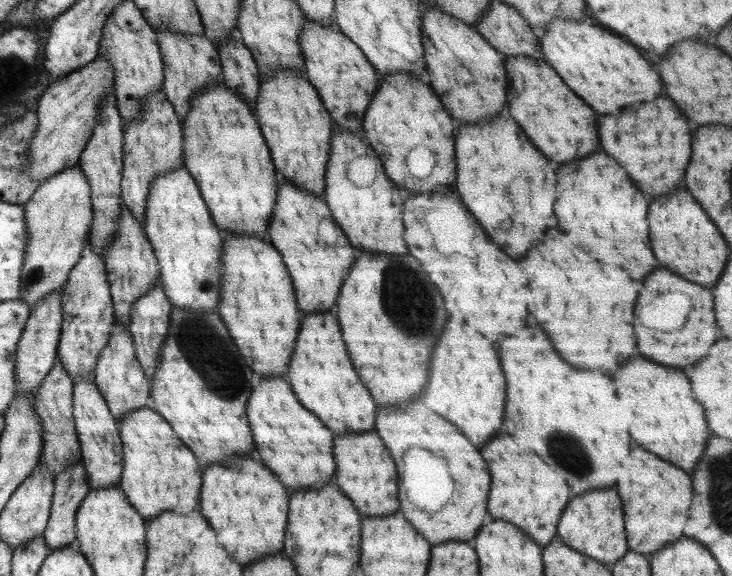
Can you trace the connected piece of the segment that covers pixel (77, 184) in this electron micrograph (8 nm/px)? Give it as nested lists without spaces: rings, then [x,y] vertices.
[[[79,165],[63,169],[38,184],[37,190],[22,205],[26,220],[26,262],[21,275],[21,299],[29,306],[51,291],[61,290],[68,272],[88,244],[92,222],[90,188]]]

